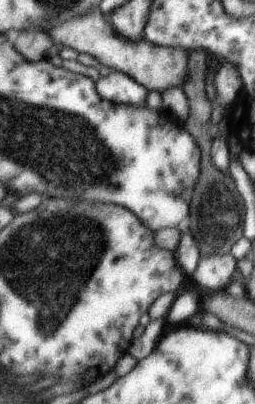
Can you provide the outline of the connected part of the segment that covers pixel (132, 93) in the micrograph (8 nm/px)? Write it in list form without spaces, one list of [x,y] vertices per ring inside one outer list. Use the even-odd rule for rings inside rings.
[[[111,70],[106,76],[100,76],[96,82],[101,96],[107,100],[140,107],[146,105],[148,88],[121,71]]]

